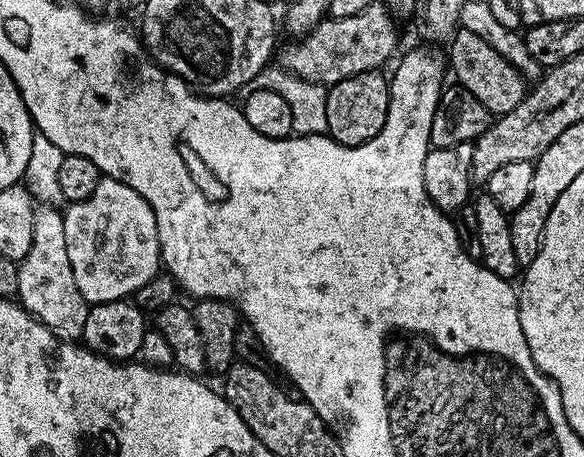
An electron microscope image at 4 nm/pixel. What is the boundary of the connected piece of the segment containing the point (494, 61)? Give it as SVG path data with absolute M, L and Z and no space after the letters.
M457 28L447 49L446 61L451 76L452 73L456 76L453 77L455 84L466 87L466 91L470 91L470 95L474 95L474 99L486 107L486 111L501 115L513 111L514 107L522 103L526 94L526 78L509 61L502 59L502 55L498 55L498 51L494 51L486 39L478 39L474 31Z

